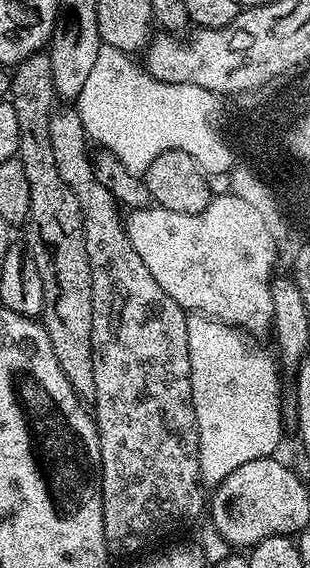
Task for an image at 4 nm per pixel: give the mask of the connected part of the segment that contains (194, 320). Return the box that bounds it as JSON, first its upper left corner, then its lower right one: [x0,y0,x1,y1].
[187,313,283,487]

